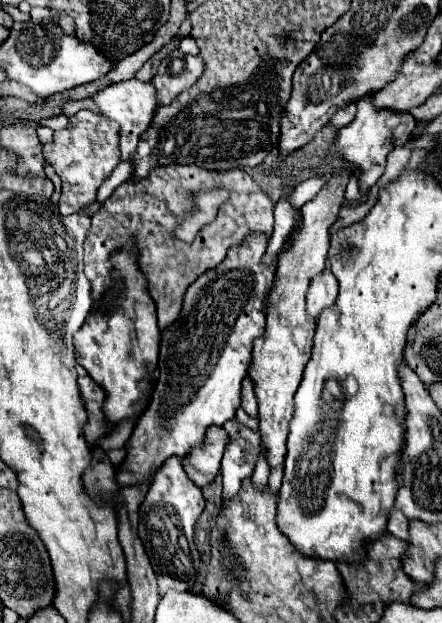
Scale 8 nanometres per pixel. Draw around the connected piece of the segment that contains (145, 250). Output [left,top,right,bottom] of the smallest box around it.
[85,164,273,330]

